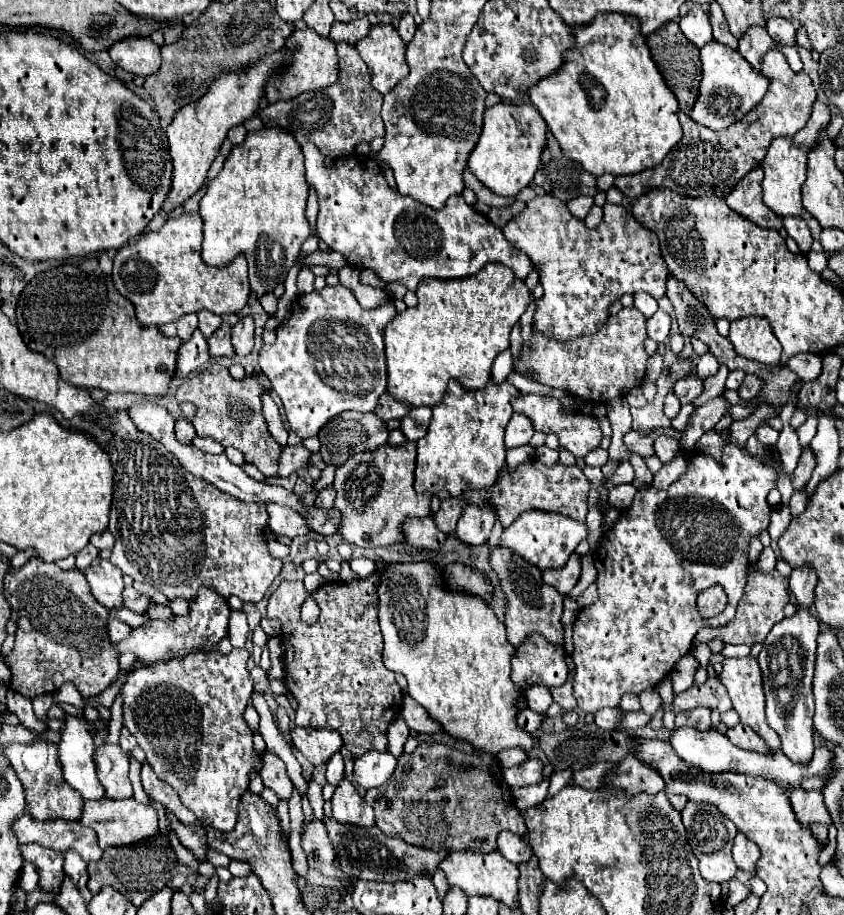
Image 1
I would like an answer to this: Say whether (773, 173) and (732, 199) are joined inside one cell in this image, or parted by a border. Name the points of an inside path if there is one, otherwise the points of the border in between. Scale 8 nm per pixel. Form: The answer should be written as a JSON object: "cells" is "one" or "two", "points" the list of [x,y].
{"cells":"two","points":[[761,166],[764,174],[761,184],[764,203],[776,215],[780,215],[783,218]]}

